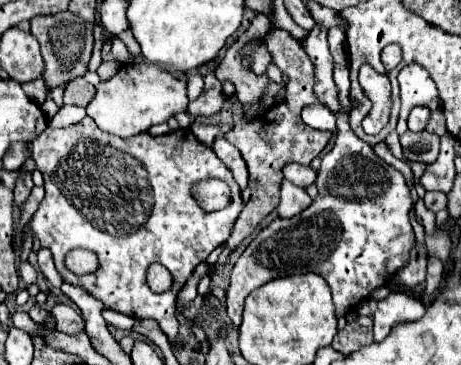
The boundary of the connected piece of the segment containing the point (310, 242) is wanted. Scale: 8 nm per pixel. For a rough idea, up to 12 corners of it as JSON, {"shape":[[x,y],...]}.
{"shape":[[327,28],[301,46],[337,118],[313,204],[237,260],[227,316],[307,268],[345,316],[408,263],[403,174],[349,128]]}

